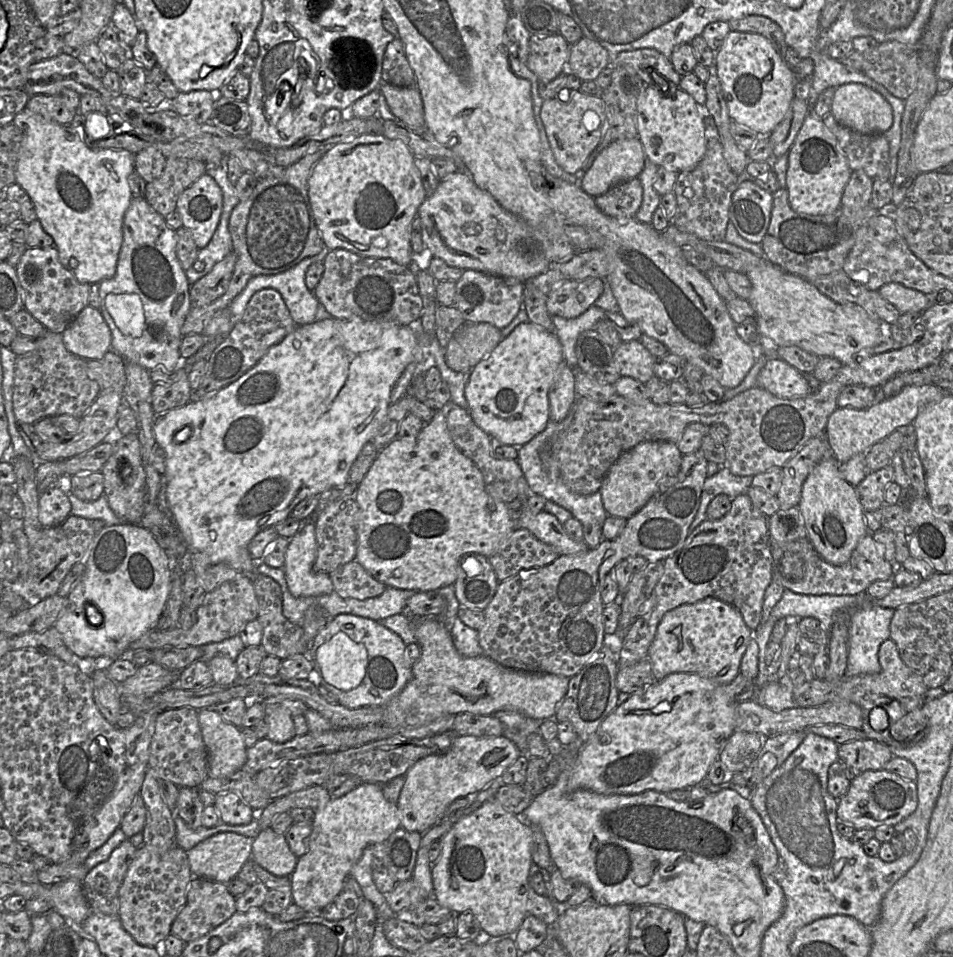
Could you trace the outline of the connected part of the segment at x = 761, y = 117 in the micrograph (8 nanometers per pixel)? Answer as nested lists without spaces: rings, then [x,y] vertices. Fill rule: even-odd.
[[[731,30],[721,48],[715,54],[717,74],[726,100],[730,119],[759,134],[771,134],[785,117],[792,100],[795,98],[795,85],[799,78],[811,77],[814,62],[803,58],[795,68],[790,67],[770,40],[758,33]]]

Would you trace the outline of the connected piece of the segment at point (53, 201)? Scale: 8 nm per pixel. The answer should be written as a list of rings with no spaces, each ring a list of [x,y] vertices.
[[[24,108],[21,112],[15,115],[12,123],[16,125],[21,131],[21,141],[19,143],[18,159],[15,166],[15,182],[19,184],[31,198],[37,219],[40,221],[44,231],[48,233],[54,242],[54,246],[58,251],[60,263],[81,283],[85,284],[99,284],[105,279],[112,278],[116,273],[117,261],[119,252],[123,242],[122,225],[126,210],[133,198],[128,178],[130,174],[135,171],[134,155],[125,149],[109,149],[109,148],[94,148],[84,139],[84,126],[80,125],[73,127],[70,124],[59,124],[54,121],[44,118]]]

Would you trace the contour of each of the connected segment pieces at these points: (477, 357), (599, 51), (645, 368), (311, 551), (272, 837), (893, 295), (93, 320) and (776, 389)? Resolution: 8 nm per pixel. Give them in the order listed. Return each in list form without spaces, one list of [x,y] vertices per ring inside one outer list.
[[[465,321],[446,347],[446,363],[454,371],[473,369],[501,340],[501,329],[486,322]]]
[[[583,37],[571,45],[566,71],[581,81],[594,81],[608,66],[611,55],[598,42]]]
[[[639,340],[622,342],[613,349],[613,355],[621,376],[631,377],[643,384],[654,377],[656,357]]]
[[[312,519],[289,540],[285,554],[285,573],[294,597],[311,597],[334,592],[330,575],[315,569],[317,558],[316,526]]]
[[[269,827],[254,838],[251,860],[276,876],[291,877],[298,857],[291,851],[285,835]]]
[[[890,282],[879,289],[880,295],[893,304],[900,313],[923,312],[931,303],[933,296],[908,288],[896,282]]]
[[[88,305],[61,335],[66,349],[85,360],[101,359],[111,350],[112,335],[106,321],[99,309]]]
[[[767,357],[757,377],[757,387],[776,397],[794,399],[807,396],[813,390],[803,374],[779,357]]]

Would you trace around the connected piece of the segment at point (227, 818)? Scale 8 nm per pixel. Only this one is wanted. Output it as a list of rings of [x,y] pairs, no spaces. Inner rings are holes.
[[[223,792],[215,795],[213,805],[223,823],[245,825],[250,823],[259,812],[253,810],[236,792]]]

